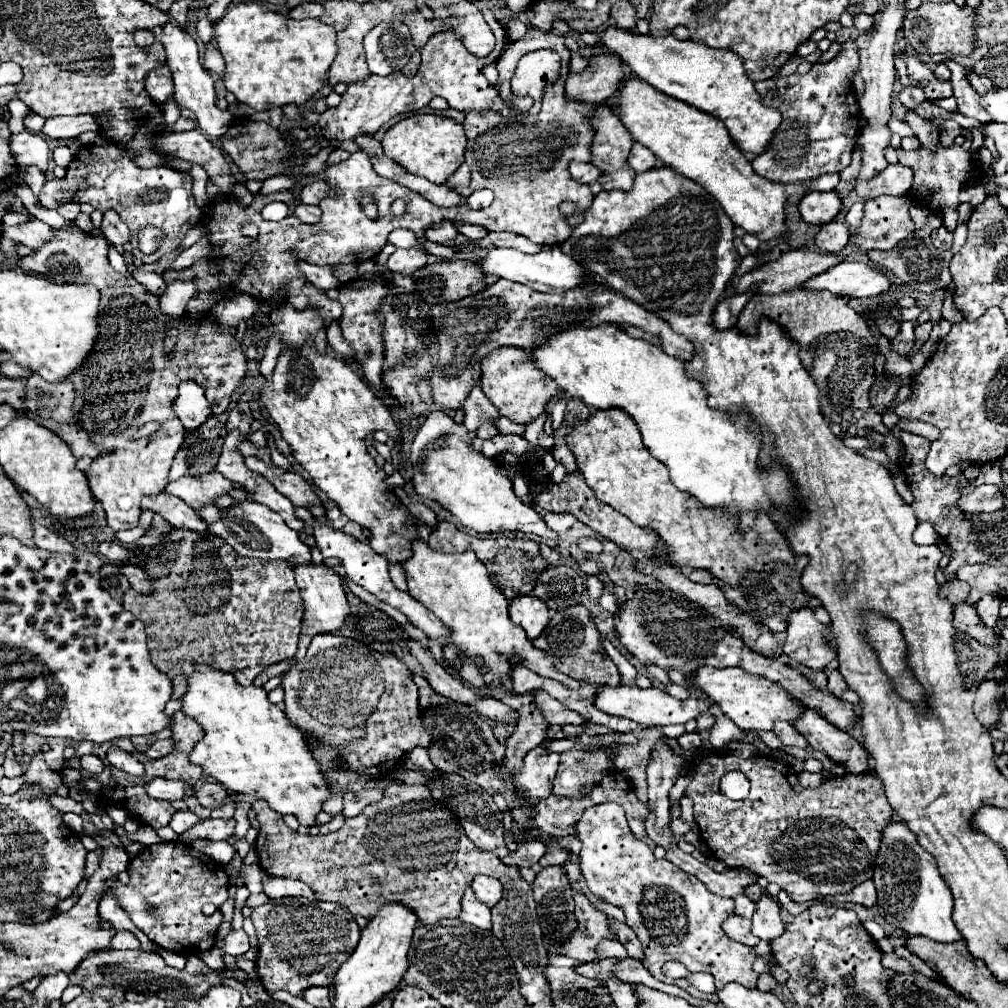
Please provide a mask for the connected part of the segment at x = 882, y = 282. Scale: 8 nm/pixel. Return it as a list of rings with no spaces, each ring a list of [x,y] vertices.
[[[843,261],[835,267],[831,267],[829,271],[805,281],[801,287],[813,289],[813,291],[827,289],[839,297],[867,299],[867,297],[879,297],[879,295],[887,293],[891,289],[891,281],[887,275],[871,269],[865,263]]]

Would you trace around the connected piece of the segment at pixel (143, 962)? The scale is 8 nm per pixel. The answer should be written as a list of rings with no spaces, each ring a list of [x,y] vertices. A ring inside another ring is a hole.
[[[99,951],[89,955],[77,969],[71,973],[71,985],[81,985],[83,989],[91,991],[93,987],[121,987],[123,991],[137,991],[147,997],[157,995],[169,1001],[177,999],[197,999],[209,991],[209,987],[223,985],[221,973],[225,971],[225,977],[237,979],[239,983],[247,983],[247,973],[245,971],[229,971],[223,967],[221,971],[209,969],[199,957],[189,957],[185,969],[173,969],[169,967],[157,953],[147,953],[147,951]]]

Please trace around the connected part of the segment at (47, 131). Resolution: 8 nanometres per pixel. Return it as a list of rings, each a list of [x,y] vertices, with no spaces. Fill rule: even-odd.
[[[77,115],[47,119],[41,133],[51,139],[75,139],[83,131],[99,131],[103,115]]]

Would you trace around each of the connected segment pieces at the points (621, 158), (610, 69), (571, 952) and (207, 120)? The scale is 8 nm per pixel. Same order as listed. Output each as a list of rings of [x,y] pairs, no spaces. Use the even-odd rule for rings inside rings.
[[[605,103],[597,107],[597,113],[595,113],[595,117],[593,117],[591,123],[595,127],[595,141],[593,141],[593,147],[591,147],[591,153],[593,153],[591,163],[597,165],[603,171],[603,177],[599,179],[599,183],[603,185],[605,191],[611,191],[611,189],[629,191],[633,187],[633,179],[637,175],[629,167],[629,163],[627,163],[627,155],[629,155],[629,149],[633,145],[633,139],[631,139],[629,131],[623,127],[621,119]]]
[[[609,51],[594,54],[581,73],[569,73],[565,91],[569,99],[585,103],[603,103],[621,89],[625,81],[623,61]]]
[[[577,889],[574,891],[574,914],[578,921],[578,929],[569,937],[569,941],[561,947],[553,947],[547,943],[547,949],[551,953],[569,955],[573,959],[579,959],[583,963],[597,959],[597,947],[603,939],[611,939],[607,915],[597,911],[593,903]]]
[[[167,23],[163,27],[163,47],[167,51],[167,65],[173,71],[173,79],[175,79],[175,101],[181,108],[189,109],[195,119],[197,125],[209,135],[209,137],[221,137],[227,133],[229,125],[231,125],[231,113],[229,111],[219,111],[215,105],[215,87],[213,87],[213,79],[211,75],[201,67],[199,63],[199,47],[195,43],[195,39],[185,33],[183,29],[179,29],[175,23]]]

